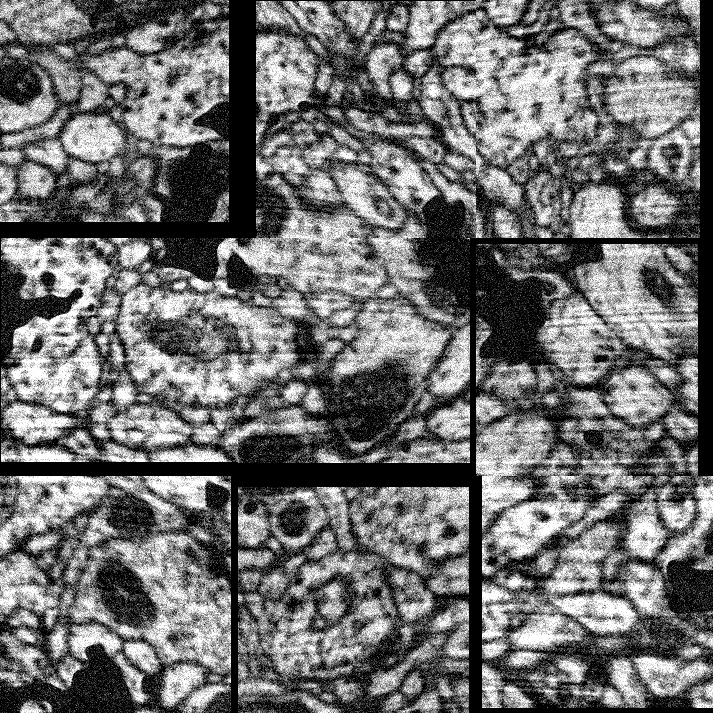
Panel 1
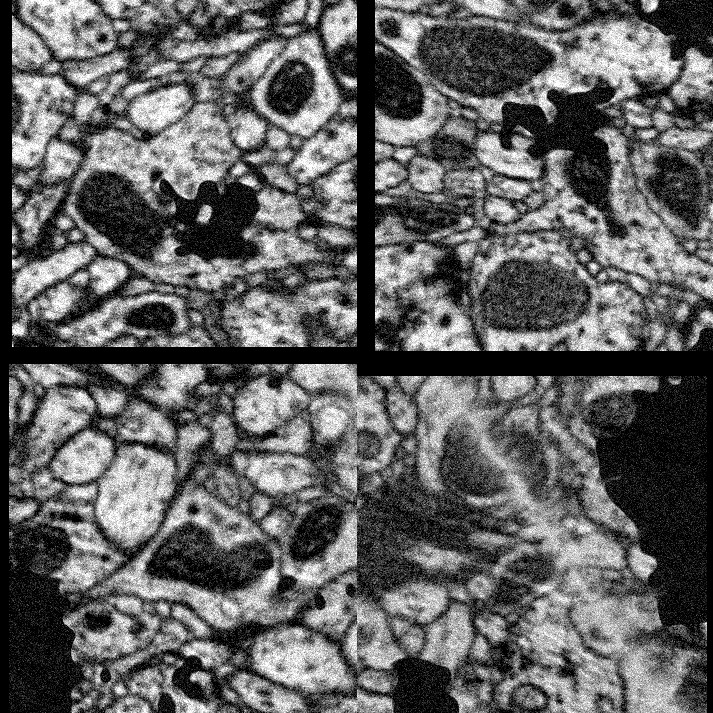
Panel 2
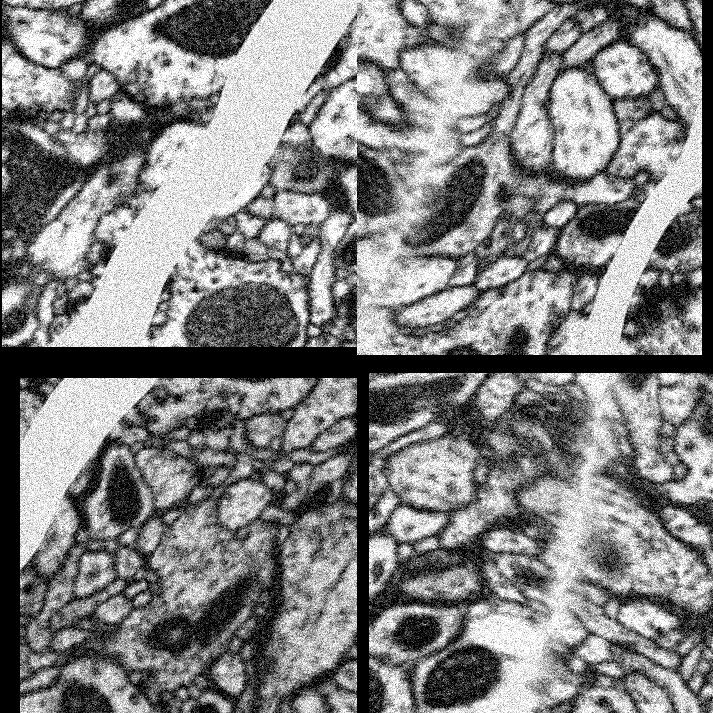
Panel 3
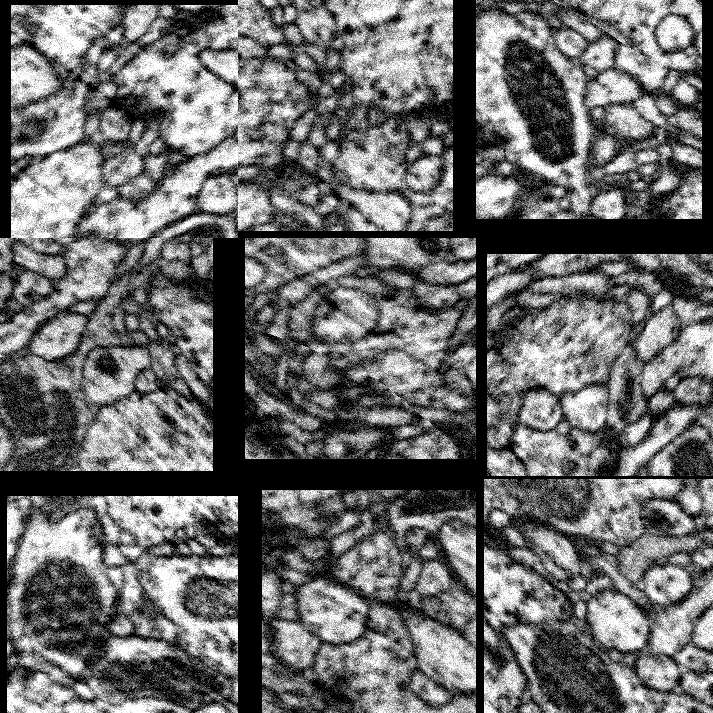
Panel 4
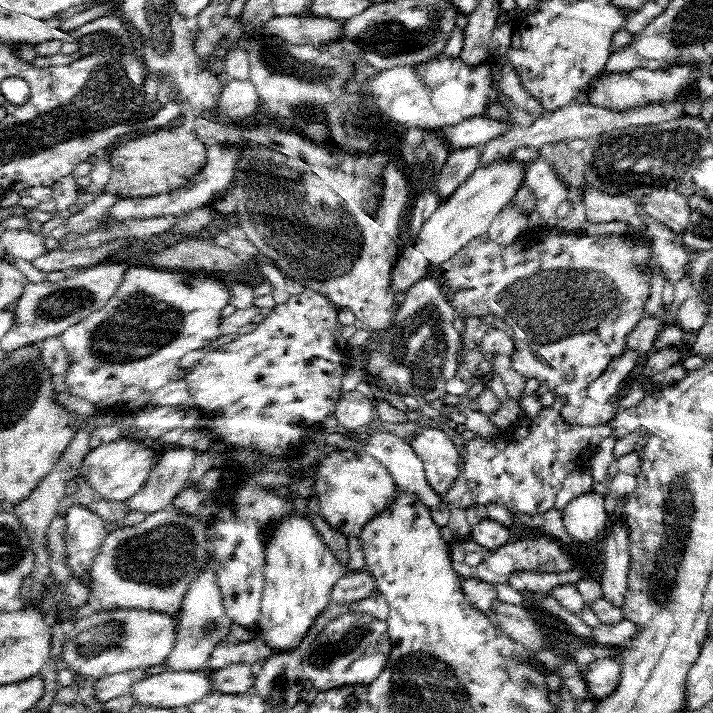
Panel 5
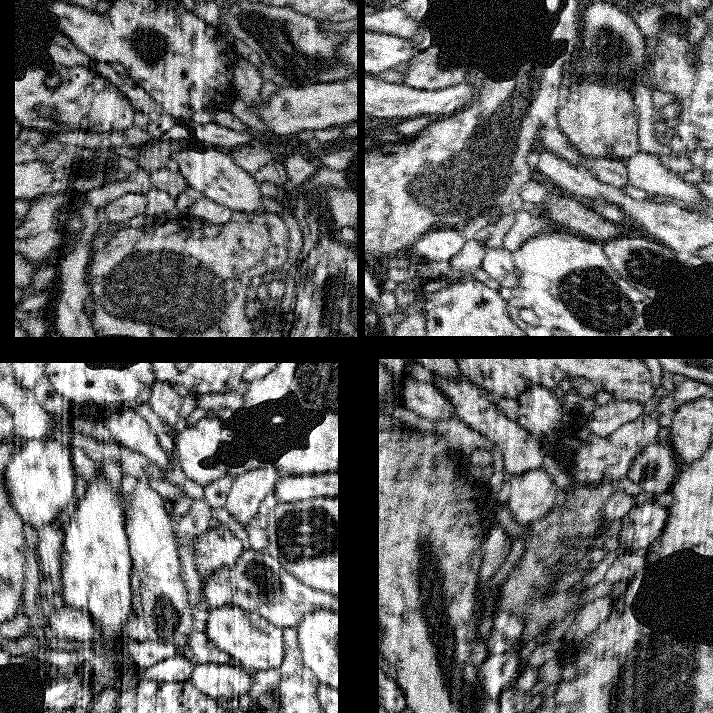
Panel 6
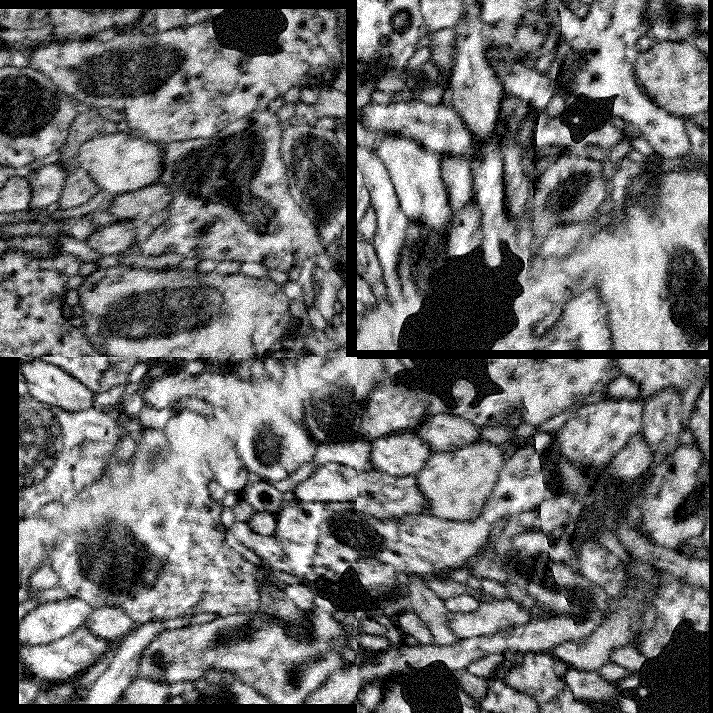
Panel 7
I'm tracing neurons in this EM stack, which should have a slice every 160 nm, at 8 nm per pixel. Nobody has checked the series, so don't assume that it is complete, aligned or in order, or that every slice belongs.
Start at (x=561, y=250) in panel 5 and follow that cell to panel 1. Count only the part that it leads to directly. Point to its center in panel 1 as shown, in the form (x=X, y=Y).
(x=188, y=348)

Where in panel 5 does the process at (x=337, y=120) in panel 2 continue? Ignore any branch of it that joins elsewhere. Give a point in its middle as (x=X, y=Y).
(x=471, y=561)

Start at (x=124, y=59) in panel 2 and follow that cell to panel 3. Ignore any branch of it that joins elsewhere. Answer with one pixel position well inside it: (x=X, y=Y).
(x=346, y=432)

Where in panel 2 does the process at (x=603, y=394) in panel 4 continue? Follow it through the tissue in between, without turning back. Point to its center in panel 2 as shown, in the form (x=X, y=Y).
(x=53, y=267)

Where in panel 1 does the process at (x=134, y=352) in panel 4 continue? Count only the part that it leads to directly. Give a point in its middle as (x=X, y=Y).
(x=366, y=195)

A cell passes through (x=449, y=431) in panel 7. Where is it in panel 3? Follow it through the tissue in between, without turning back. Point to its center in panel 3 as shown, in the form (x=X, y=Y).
(x=532, y=136)

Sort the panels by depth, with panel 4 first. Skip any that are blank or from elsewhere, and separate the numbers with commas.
4, 1, 7, 2, 3, 6, 5

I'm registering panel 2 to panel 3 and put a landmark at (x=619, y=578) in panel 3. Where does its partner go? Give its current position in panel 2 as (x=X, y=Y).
(x=448, y=580)

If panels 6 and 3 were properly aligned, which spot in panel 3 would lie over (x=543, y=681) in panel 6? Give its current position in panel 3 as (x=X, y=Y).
(x=180, y=699)

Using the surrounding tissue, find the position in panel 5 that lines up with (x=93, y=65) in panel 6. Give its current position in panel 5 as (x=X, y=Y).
(x=653, y=45)

